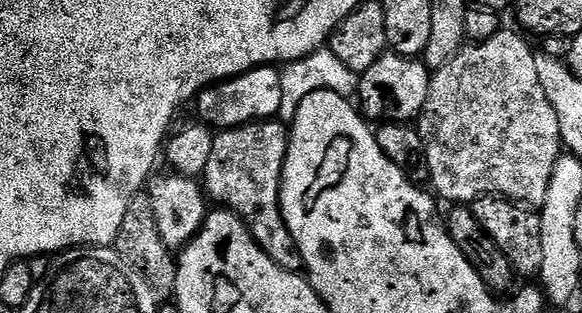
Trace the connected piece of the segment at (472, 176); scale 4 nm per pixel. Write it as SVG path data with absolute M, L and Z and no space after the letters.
M505 27L487 41L466 44L455 55L455 59L447 63L447 67L436 70L429 78L427 103L423 103L423 111L419 118L419 132L423 139L423 147L427 151L428 184L433 185L432 192L442 202L443 200L453 201L449 203L457 207L465 207L481 197L504 197L506 201L514 202L522 207L540 207L547 199L547 187L551 187L551 171L557 160L563 156L559 119L555 119L555 107L547 103L547 91L543 91L543 86L539 84L539 74L535 68L537 53L524 41L526 38L520 32L517 33L512 33L509 27Z

